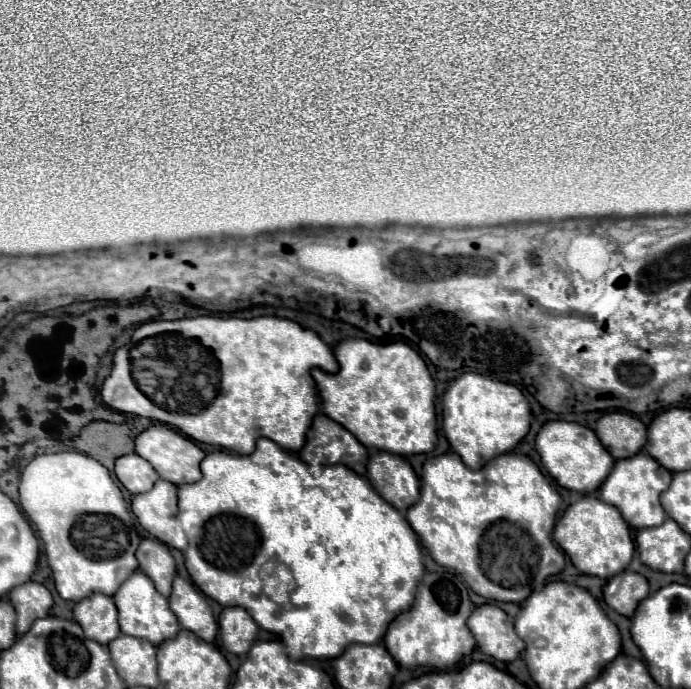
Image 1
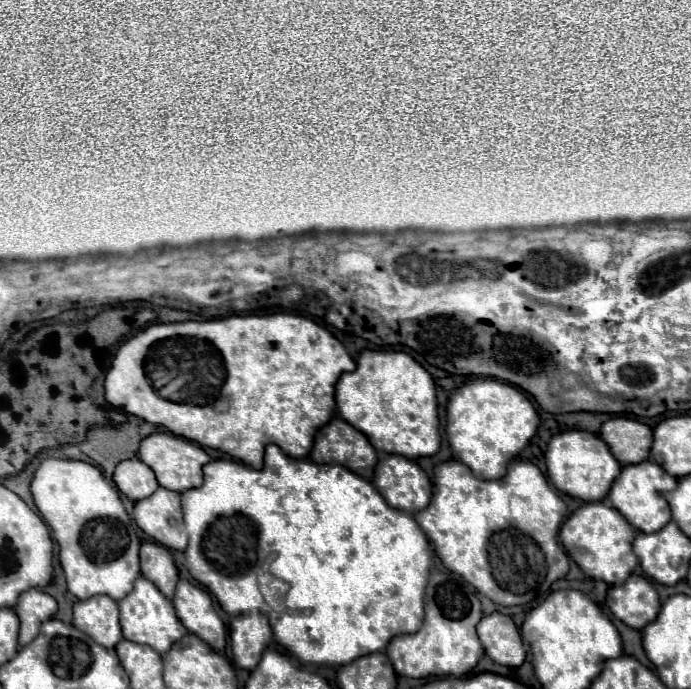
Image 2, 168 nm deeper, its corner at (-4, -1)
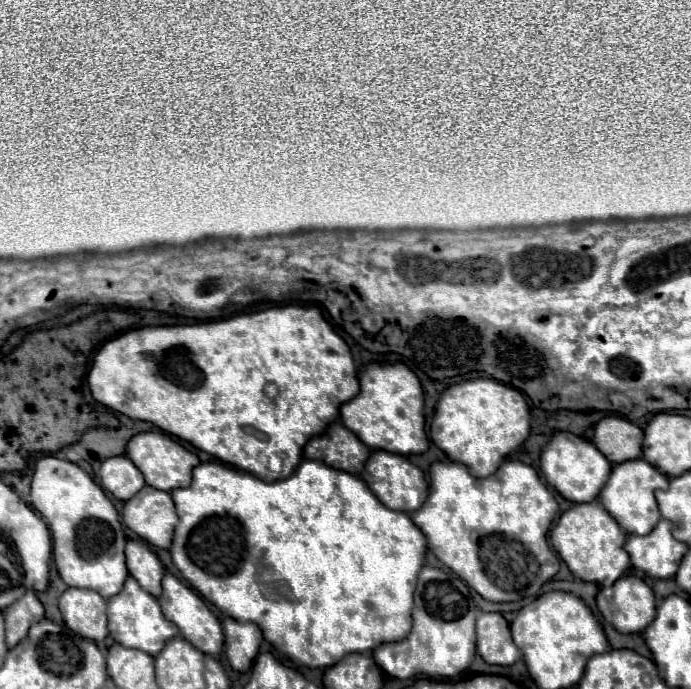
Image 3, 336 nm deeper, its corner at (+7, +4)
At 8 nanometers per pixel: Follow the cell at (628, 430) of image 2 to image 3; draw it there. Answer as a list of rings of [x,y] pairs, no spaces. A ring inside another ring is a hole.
[[[606,416],[596,424],[592,442],[612,464],[620,464],[640,458],[642,438],[644,432],[636,424],[618,416]]]

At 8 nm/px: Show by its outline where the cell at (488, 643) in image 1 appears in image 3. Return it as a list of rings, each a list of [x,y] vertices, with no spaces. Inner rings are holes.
[[[480,612],[476,620],[476,634],[476,650],[486,664],[512,666],[518,660],[520,650],[516,648],[510,634],[510,626],[502,614]]]

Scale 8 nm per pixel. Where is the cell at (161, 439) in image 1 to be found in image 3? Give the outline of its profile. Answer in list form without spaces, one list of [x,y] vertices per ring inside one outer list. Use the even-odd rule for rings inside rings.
[[[140,432],[132,436],[126,454],[136,464],[136,468],[140,468],[146,484],[164,492],[170,492],[174,488],[188,488],[188,484],[192,482],[192,470],[196,468],[196,464],[200,464],[194,452],[162,432]]]

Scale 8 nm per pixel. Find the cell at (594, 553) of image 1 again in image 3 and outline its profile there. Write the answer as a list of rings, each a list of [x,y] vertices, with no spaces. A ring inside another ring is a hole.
[[[598,500],[588,504],[574,504],[560,516],[550,534],[550,544],[568,564],[570,572],[584,582],[594,582],[600,586],[612,586],[630,568],[630,556],[624,552],[624,540],[626,532]]]

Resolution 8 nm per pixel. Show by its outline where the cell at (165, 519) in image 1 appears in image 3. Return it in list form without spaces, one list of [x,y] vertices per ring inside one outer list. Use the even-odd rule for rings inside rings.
[[[144,486],[122,510],[124,524],[156,548],[168,550],[178,522],[174,502],[168,492]]]

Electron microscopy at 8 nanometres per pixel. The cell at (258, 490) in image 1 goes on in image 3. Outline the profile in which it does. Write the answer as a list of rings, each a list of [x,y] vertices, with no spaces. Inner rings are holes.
[[[304,460],[288,478],[276,480],[276,482],[262,482],[254,474],[248,474],[244,470],[230,468],[220,462],[206,462],[194,468],[194,478],[190,488],[176,488],[172,490],[172,500],[176,504],[176,514],[180,518],[172,542],[172,560],[180,574],[192,584],[194,590],[198,590],[208,602],[212,602],[222,614],[232,616],[234,620],[254,622],[260,626],[264,640],[268,640],[274,648],[278,648],[282,654],[286,654],[290,660],[308,666],[308,668],[328,668],[336,664],[342,656],[348,652],[370,652],[378,644],[392,642],[392,640],[404,640],[412,628],[412,596],[416,590],[416,578],[424,562],[426,554],[426,538],[412,524],[410,516],[404,512],[396,512],[390,508],[384,508],[380,500],[372,494],[372,490],[364,484],[364,480],[336,470],[320,460]]]

